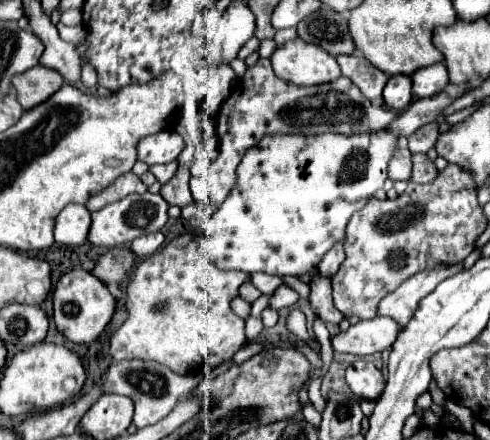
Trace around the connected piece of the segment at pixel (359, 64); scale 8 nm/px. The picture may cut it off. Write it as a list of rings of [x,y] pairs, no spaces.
[[[358,54],[336,56],[336,62],[340,64],[342,76],[350,78],[352,84],[356,84],[368,100],[376,100],[376,98],[380,100],[382,98],[382,90],[388,82],[388,76],[382,70],[374,68],[366,58],[362,58]]]

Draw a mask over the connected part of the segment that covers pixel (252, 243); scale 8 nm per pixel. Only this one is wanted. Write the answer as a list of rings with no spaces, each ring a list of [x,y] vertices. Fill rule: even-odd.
[[[380,130],[380,132],[364,132],[364,134],[354,134],[354,136],[344,136],[344,134],[316,134],[316,136],[304,136],[304,134],[268,134],[264,136],[256,146],[246,150],[246,156],[242,158],[242,162],[238,164],[238,174],[236,174],[236,182],[234,188],[230,190],[230,194],[226,196],[226,200],[220,204],[220,210],[216,210],[208,220],[202,222],[202,250],[208,254],[208,258],[220,268],[220,270],[242,270],[248,274],[254,272],[264,272],[264,274],[274,274],[274,276],[302,276],[312,272],[318,262],[322,260],[322,256],[344,238],[344,230],[346,224],[352,217],[352,213],[363,208],[370,196],[374,196],[376,190],[380,190],[388,178],[388,164],[394,156],[394,152],[398,150],[400,138],[388,130]]]

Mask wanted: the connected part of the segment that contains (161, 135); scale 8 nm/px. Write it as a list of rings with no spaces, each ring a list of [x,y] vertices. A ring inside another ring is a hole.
[[[158,132],[152,136],[146,136],[138,142],[138,160],[146,164],[168,164],[174,162],[180,152],[184,150],[186,142],[178,132]]]

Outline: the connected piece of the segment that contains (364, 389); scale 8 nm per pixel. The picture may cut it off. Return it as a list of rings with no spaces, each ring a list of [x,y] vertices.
[[[370,360],[352,362],[346,368],[346,382],[358,398],[372,400],[372,402],[382,394],[384,386],[386,386],[382,372]]]

